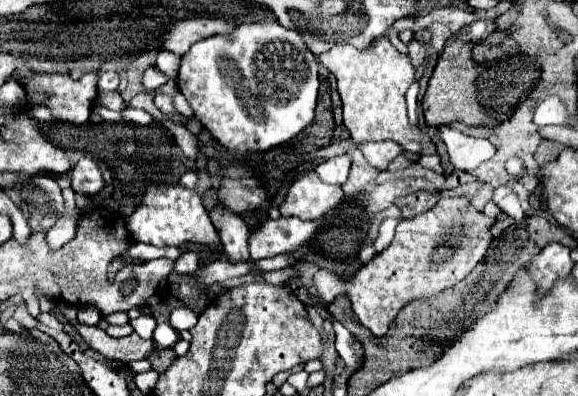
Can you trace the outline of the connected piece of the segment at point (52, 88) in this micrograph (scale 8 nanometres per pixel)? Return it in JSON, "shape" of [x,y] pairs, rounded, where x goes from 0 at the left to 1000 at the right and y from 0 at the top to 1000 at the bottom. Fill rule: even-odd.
{"shape":[[[62,182],[48,197],[42,227],[80,237],[83,242],[80,268],[90,278],[90,293],[97,303],[149,313],[163,273],[163,253],[170,242],[166,207],[170,207],[166,182],[152,182],[135,202],[125,202],[114,187]]]}

